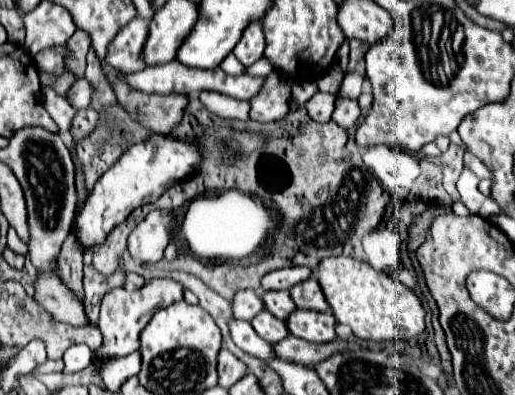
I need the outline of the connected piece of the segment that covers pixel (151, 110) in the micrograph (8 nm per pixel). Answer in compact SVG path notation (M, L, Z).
M101 62L101 66L105 68L105 74L107 74L119 102L123 106L127 106L131 112L135 112L137 118L147 128L165 134L181 120L183 110L187 106L187 96L177 96L177 94L159 96L159 94L145 94L145 92L133 90L119 80L117 70L113 70L111 66L105 66L103 62Z

